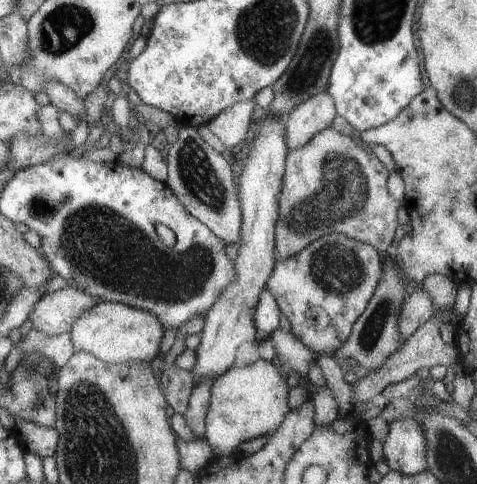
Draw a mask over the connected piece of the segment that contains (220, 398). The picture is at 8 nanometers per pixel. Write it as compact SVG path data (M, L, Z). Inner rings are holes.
M264 359L243 367L229 367L210 386L209 402L204 420L204 440L211 447L214 458L237 451L241 442L251 440L277 430L285 415L289 387L285 383L284 369L277 368Z

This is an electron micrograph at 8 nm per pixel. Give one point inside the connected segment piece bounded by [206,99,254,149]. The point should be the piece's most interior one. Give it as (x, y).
(229, 125)

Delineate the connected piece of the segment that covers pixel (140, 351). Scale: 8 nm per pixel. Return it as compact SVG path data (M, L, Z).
M101 301L89 310L82 312L81 316L75 319L68 333L75 351L91 353L106 363L128 363L129 361L149 363L158 353L159 340L161 340L164 330L159 319L149 311L130 307L123 303Z

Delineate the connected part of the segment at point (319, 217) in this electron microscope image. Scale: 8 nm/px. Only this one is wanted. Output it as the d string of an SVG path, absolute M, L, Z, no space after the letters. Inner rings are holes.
M329 127L316 132L301 148L286 154L282 183L277 199L274 224L274 260L279 261L295 254L317 237L341 233L353 240L371 245L385 255L394 246L393 231L399 224L396 214L400 204L386 187L388 172L370 148L343 136Z

